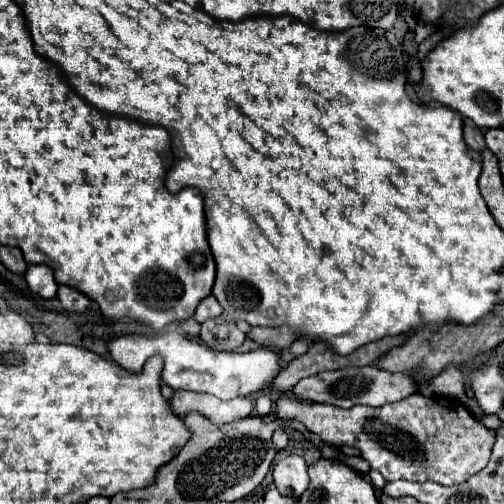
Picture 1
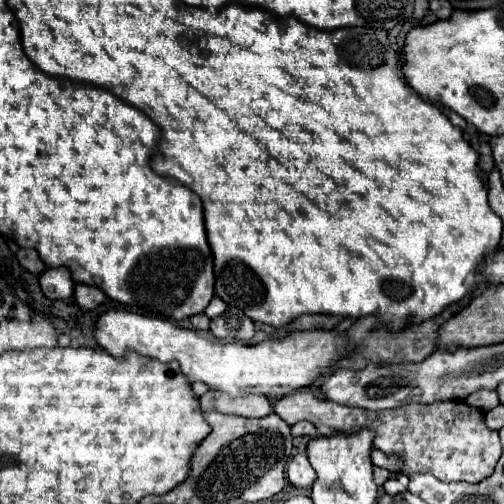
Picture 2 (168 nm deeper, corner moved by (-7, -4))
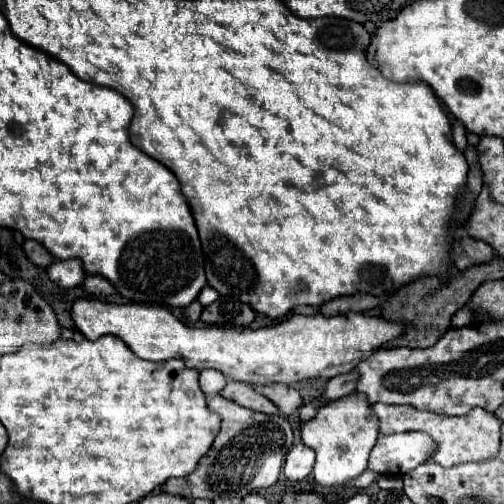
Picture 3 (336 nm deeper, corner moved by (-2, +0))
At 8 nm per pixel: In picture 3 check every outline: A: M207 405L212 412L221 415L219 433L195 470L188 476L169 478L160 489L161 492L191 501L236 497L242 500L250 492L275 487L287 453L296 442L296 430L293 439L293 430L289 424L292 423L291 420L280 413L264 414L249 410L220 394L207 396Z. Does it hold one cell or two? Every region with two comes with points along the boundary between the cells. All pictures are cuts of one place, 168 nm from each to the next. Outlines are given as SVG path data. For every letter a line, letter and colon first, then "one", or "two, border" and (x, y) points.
A: one

